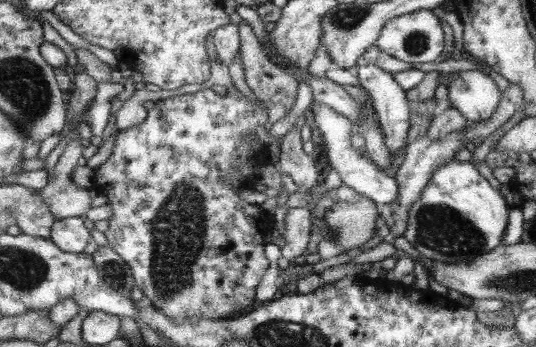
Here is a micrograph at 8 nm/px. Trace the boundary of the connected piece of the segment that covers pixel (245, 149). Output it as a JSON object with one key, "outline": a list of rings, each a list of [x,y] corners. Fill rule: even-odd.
{"outline":[[[235,86],[227,89],[225,97],[217,95],[215,91],[206,88],[197,91],[197,93],[177,95],[177,97],[157,101],[155,107],[148,111],[143,123],[128,127],[125,131],[119,131],[116,135],[113,153],[105,163],[97,167],[97,170],[94,170],[93,187],[108,197],[107,204],[111,206],[113,211],[113,214],[108,219],[109,228],[104,233],[109,247],[114,249],[130,265],[135,283],[151,300],[151,307],[160,309],[175,323],[183,323],[186,319],[220,320],[221,318],[229,318],[229,315],[235,315],[237,311],[243,311],[243,309],[247,309],[249,305],[255,303],[255,287],[259,285],[261,277],[265,275],[265,271],[269,267],[269,259],[263,253],[266,245],[267,229],[272,229],[274,223],[272,221],[263,223],[265,221],[265,213],[256,204],[247,203],[239,195],[239,189],[243,189],[243,179],[247,179],[247,177],[251,179],[255,169],[263,165],[263,161],[257,159],[261,155],[259,143],[249,145],[241,137],[247,135],[247,133],[254,134],[255,128],[258,125],[267,123],[267,121],[269,121],[267,105],[261,102],[253,105]],[[234,167],[239,169],[237,175],[232,174]]]}

